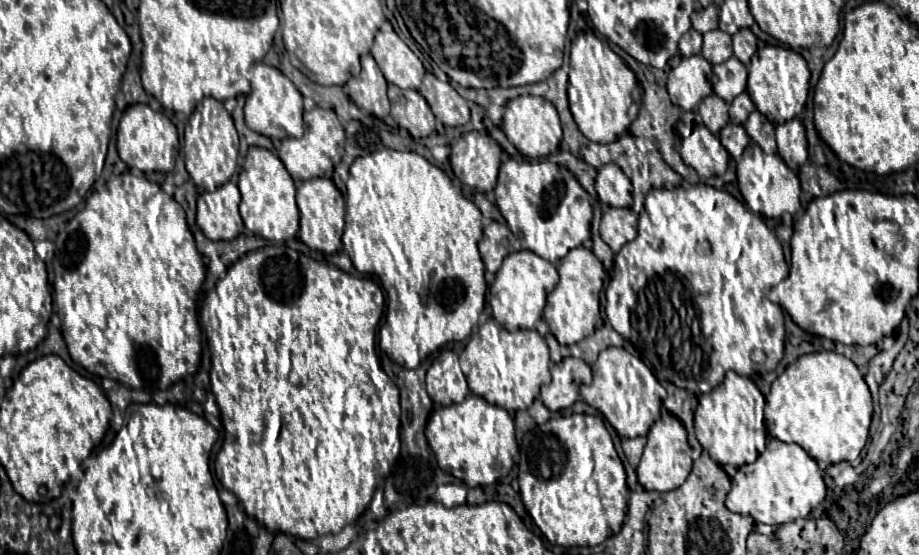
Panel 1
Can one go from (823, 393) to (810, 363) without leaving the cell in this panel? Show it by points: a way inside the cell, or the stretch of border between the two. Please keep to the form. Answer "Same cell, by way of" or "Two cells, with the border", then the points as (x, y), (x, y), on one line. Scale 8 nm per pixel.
Same cell, by way of (814, 380)

